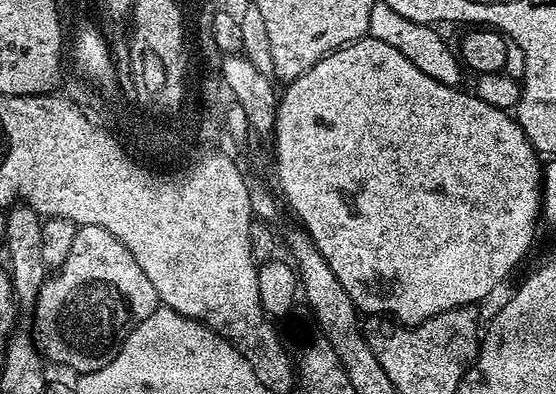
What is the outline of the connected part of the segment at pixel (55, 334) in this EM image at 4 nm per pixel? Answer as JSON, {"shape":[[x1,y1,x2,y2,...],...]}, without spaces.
{"shape":[[80,227,63,268,39,289,34,339,49,364,69,366,77,373,97,371,117,355,132,329,159,306,150,277,142,273,142,265,134,261,126,245,101,227]]}

